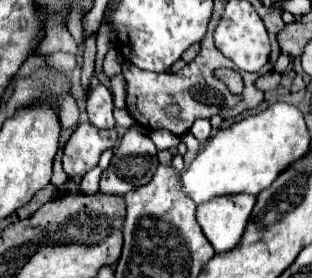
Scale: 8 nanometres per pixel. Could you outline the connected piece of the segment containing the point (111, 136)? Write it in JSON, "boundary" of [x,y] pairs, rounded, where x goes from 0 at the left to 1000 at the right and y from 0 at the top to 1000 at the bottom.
{"boundary":[[[288,439],[250,446],[250,460],[231,475],[224,504],[205,525],[199,590],[212,626],[231,633],[269,633],[282,612],[295,612],[321,554],[346,532],[359,532],[378,511],[372,468],[321,468],[295,453]]]}

